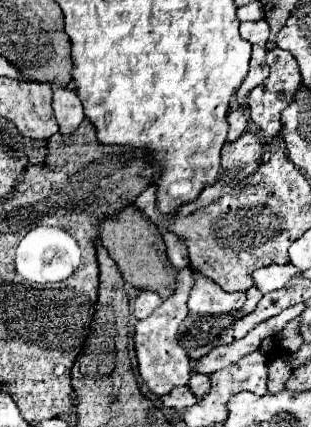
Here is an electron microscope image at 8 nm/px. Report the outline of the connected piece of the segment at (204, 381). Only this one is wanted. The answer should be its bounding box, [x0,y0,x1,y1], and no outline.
[187,371,209,401]

